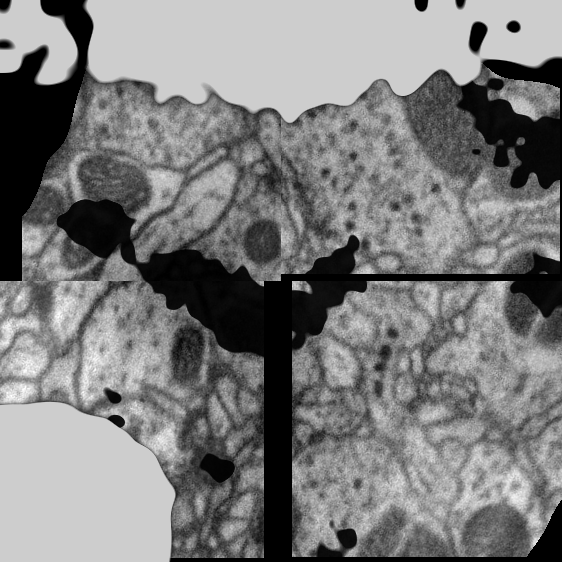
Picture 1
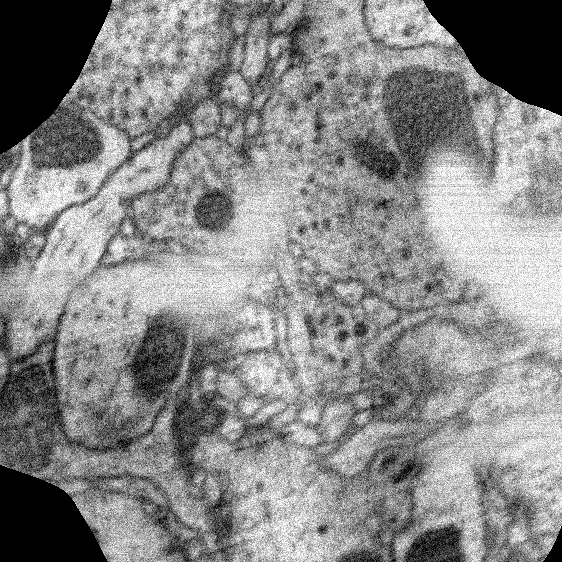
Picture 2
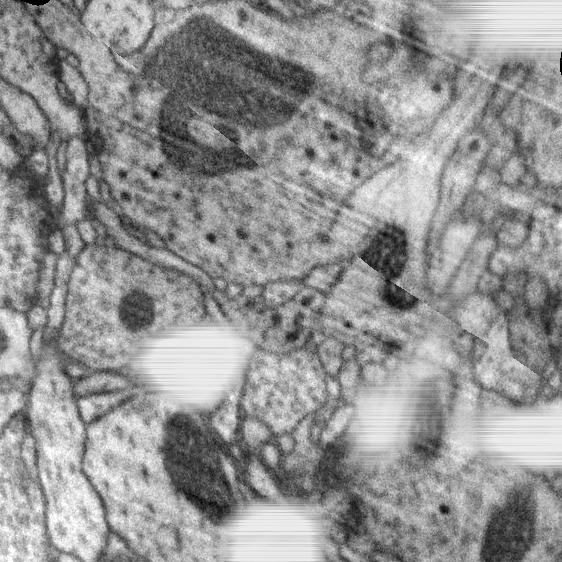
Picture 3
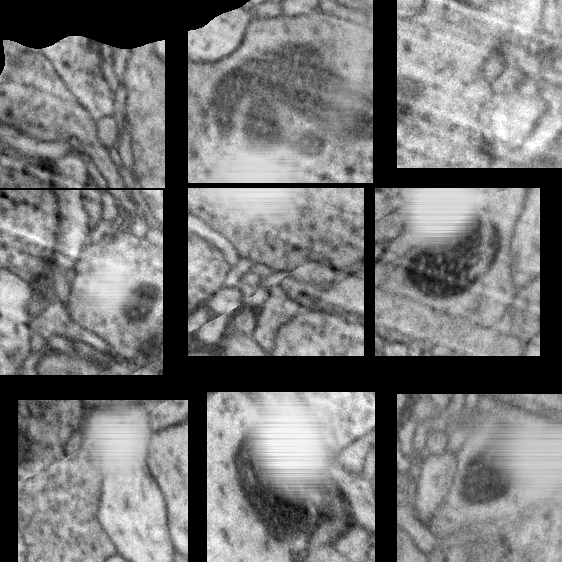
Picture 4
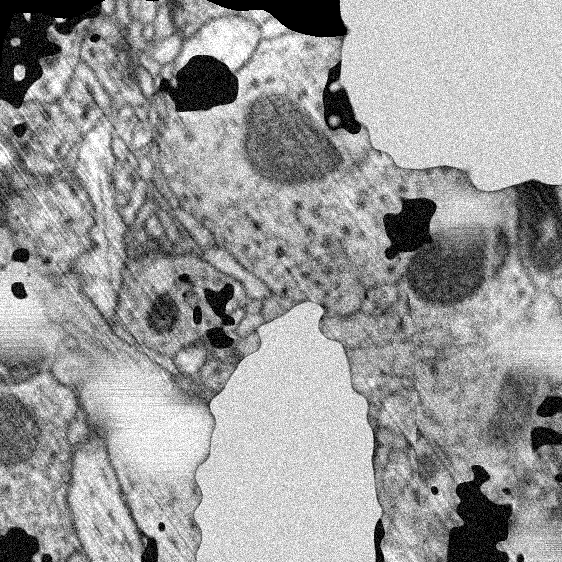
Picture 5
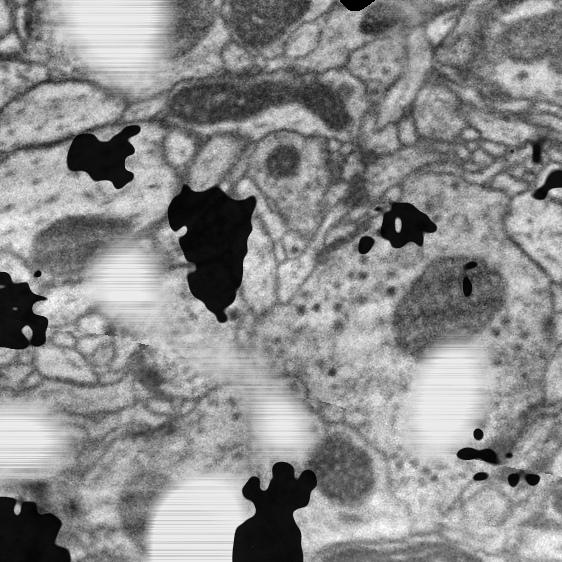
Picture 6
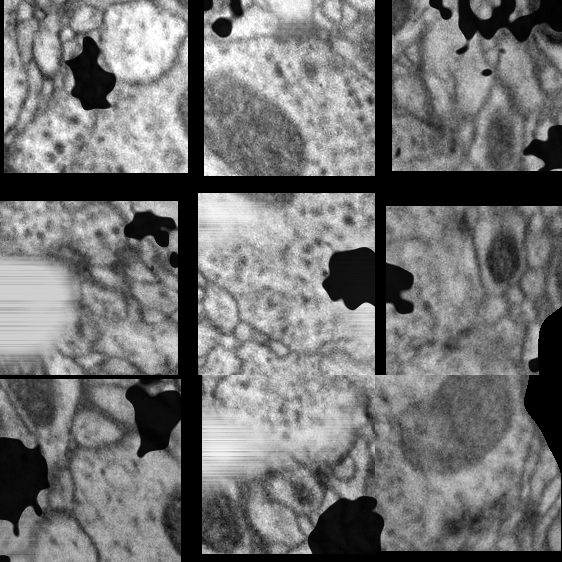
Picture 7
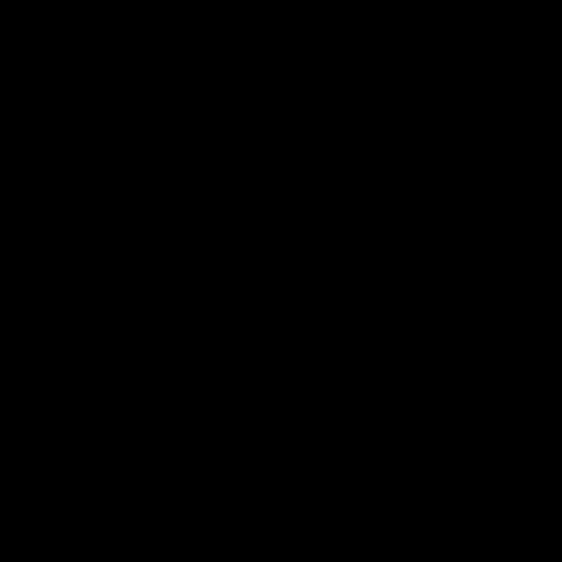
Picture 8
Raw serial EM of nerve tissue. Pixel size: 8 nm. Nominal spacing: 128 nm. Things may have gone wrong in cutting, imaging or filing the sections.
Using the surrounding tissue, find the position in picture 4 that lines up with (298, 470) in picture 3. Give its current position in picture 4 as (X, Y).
(364, 478)

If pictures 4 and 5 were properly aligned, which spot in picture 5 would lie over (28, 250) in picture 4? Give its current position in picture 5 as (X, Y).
(65, 253)

